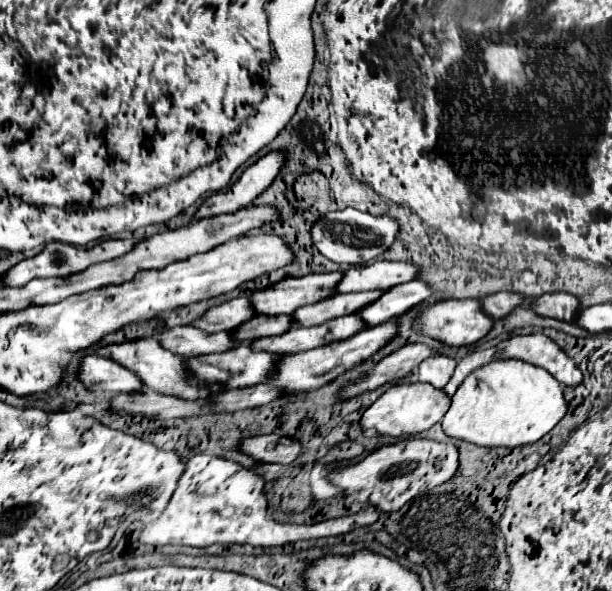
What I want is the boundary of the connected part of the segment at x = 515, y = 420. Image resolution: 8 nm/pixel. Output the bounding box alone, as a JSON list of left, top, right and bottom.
[443,359,565,447]

